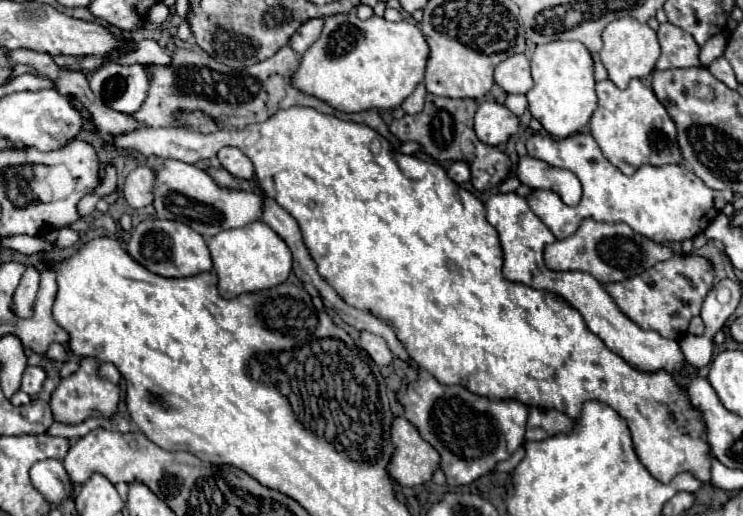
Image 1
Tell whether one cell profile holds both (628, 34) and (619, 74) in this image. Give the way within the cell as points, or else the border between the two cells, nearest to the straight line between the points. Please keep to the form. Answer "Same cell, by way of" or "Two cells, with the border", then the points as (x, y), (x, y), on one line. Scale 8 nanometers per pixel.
Same cell, by way of (634, 54)

